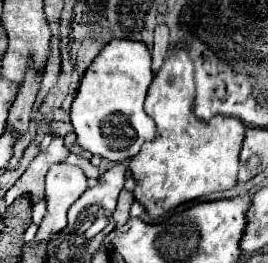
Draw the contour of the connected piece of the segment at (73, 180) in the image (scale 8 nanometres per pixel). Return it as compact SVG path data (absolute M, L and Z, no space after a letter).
M56 163L54 167L48 169L46 173L46 203L48 211L38 227L36 237L30 241L30 245L36 243L48 243L56 233L60 233L68 219L66 213L70 205L88 189L88 179L86 175L66 163Z

